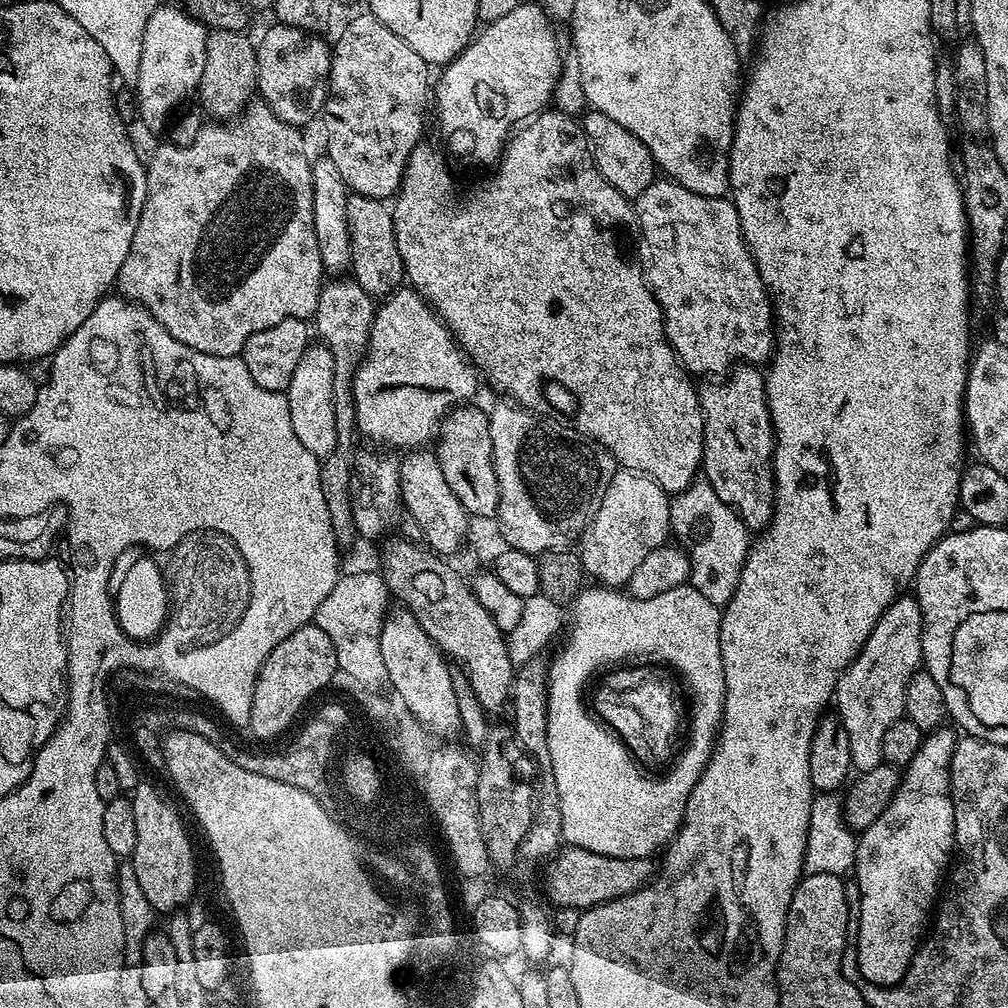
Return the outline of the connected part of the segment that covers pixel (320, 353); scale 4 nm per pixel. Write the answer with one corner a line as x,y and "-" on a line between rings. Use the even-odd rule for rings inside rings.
322,342
309,345
291,378
286,393
294,432
302,446
322,460
337,446
336,419
334,418
334,360
329,348

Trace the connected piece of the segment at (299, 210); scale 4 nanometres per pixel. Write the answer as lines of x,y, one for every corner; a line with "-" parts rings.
252,102
235,119
205,123
194,142
186,148
164,142
164,145
153,154
152,161
149,159
146,164
148,197
142,206
138,226
134,230
134,242
130,242
130,254
126,254
126,262
122,262
122,270
118,277
119,295
151,312
152,317
169,334
178,338
178,342
202,354
215,356
240,356
246,342
254,334
270,330
270,326
278,326
278,322
308,320
315,317
320,289
326,283
326,273
322,258
318,254
318,238
314,238
313,161
308,160
308,152
304,149
304,136
300,132
303,131
297,125
282,122
282,118
278,118
268,104

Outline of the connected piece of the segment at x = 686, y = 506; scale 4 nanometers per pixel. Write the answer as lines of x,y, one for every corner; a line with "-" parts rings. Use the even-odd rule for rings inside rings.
700,478
671,501
670,532
680,539
677,540
679,547
684,549
690,561
692,587
697,588
711,604
727,604
748,557
750,532
744,527
744,521
730,505
718,498
718,494
714,494
707,480

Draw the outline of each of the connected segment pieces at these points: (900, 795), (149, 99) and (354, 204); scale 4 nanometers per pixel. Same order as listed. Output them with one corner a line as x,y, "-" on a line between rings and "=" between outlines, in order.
941,726
925,735
918,754
914,754
908,767
903,769
900,789
894,794
884,813
874,818
869,828
859,833
856,842
854,883
860,891
860,916
854,922
854,940
856,936
854,963
859,975
870,983
877,984
879,988
890,988
894,984
899,984
907,974
912,957
916,955
916,949
922,943
930,913
937,903
936,891
940,888
944,867
947,866
948,859
950,864
954,856
956,827
948,767
952,764
958,736
951,727
949,728
=
161,6
148,19
142,34
142,62
138,62
138,78
134,85
140,116
146,127
163,133
181,107
179,104
197,91
205,63
208,34
209,29
180,6
=
349,195
346,222
350,226
352,247
351,275
374,298
387,298
405,283
404,263
398,254
392,209
385,201
369,196

